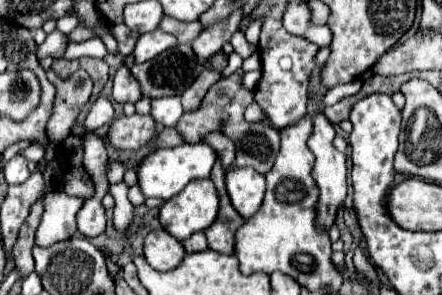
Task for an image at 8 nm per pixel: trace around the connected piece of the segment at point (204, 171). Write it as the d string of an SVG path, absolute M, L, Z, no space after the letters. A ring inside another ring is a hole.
M184 143L184 145L178 145L178 147L172 147L172 149L156 149L152 153L148 153L140 165L138 165L138 185L142 189L142 195L144 197L158 197L158 199L170 199L174 197L176 193L180 193L188 181L192 179L202 179L202 177L208 177L210 175L210 169L216 161L216 151L208 145L208 143Z

